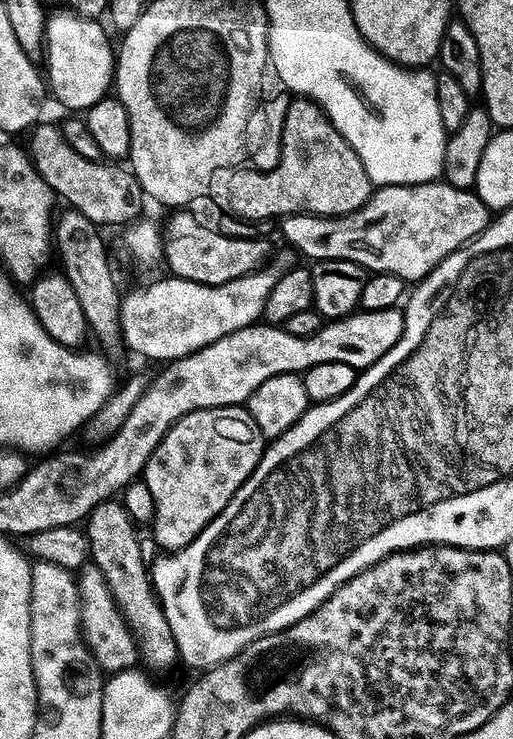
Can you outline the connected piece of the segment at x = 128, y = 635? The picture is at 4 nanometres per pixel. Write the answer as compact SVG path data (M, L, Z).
M88 564L79 573L78 581L83 633L100 669L112 676L133 671L140 662L139 643L117 607L103 572L96 565Z

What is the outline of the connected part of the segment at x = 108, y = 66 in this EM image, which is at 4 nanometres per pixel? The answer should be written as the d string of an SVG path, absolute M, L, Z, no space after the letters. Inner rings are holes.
M71 10L63 11L57 16L49 15L46 20L46 84L61 109L69 108L72 111L69 113L84 114L109 95L114 84L117 57L103 23L78 16Z

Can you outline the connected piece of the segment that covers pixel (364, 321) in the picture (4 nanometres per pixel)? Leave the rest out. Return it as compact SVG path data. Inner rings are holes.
M391 308L388 311L361 311L341 320L331 321L326 326L316 336L306 336L305 344L300 346L300 369L304 372L316 365L325 365L326 362L345 363L358 372L380 364L386 358L384 356L396 350L404 334L405 316L404 310L400 308ZM340 326L344 326L346 330L338 332Z

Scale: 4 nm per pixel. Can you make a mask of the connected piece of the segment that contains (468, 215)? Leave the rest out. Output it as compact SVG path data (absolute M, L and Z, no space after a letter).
M447 182L434 184L407 184L406 186L390 186L380 188L380 200L364 212L364 216L356 216L356 220L348 220L348 256L352 256L350 263L363 265L367 256L376 261L371 271L386 276L396 276L403 280L405 285L415 286L427 276L450 254L462 250L467 244L479 238L494 219L494 212L483 204L475 191L467 188L455 188Z

